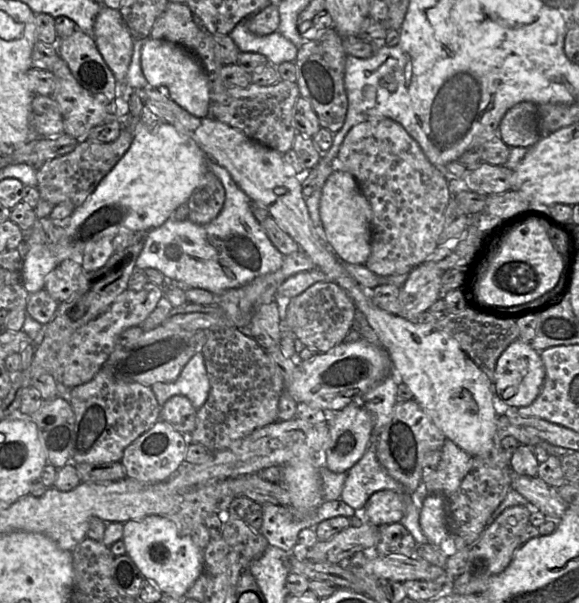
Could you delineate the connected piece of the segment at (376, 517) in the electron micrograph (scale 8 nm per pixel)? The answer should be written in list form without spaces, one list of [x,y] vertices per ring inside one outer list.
[[[380,490],[369,497],[363,509],[367,522],[379,527],[400,522],[405,513],[405,502],[392,490]]]

